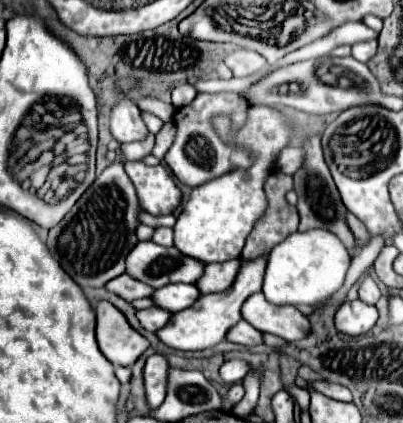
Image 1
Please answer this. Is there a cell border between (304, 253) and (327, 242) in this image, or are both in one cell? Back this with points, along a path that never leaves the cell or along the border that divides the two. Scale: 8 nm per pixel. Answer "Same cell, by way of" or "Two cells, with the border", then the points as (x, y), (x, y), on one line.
Same cell, by way of (317, 255)

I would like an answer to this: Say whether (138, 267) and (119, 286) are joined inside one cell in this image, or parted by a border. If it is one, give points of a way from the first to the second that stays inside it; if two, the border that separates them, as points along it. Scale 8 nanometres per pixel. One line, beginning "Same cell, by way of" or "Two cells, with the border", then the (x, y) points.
Two cells, with the border (124, 274), (132, 276), (133, 279), (136, 279), (141, 283), (146, 283), (147, 285), (149, 285), (149, 287), (152, 287), (154, 290)

